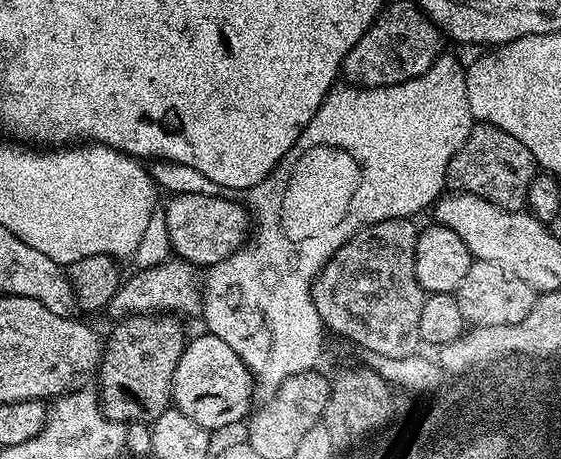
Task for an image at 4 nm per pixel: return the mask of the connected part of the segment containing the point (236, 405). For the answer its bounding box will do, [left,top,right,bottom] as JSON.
[170,332,256,431]

